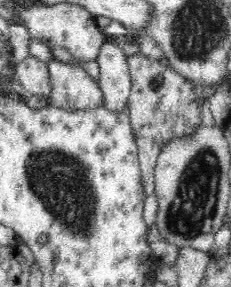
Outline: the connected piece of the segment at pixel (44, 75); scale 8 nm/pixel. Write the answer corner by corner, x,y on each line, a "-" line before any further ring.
34,56
26,57
16,66
16,78
22,84
26,94
35,100
51,94
48,65

